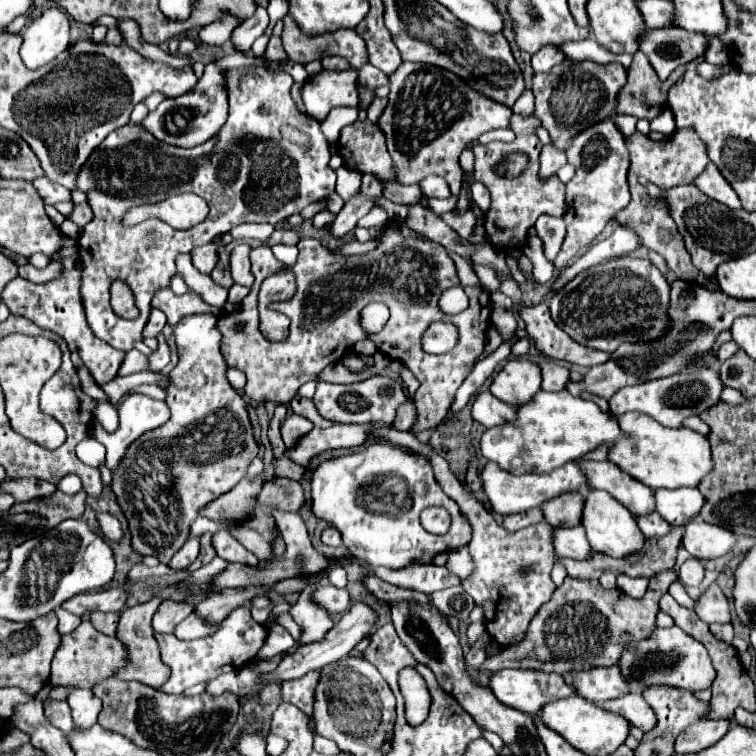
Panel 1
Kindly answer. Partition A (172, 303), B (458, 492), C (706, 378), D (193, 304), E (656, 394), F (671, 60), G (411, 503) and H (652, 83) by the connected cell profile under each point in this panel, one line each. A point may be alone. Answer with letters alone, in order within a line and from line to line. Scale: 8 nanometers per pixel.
A D
B
C E
F
G
H

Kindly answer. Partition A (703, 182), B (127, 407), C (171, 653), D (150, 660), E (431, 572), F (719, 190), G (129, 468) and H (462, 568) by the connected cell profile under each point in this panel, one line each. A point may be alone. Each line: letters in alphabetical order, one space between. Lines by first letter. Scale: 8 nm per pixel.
A F
B
C
D
E
G
H

